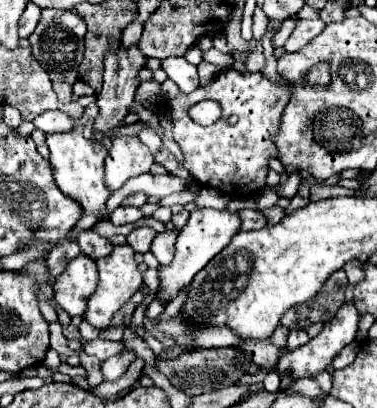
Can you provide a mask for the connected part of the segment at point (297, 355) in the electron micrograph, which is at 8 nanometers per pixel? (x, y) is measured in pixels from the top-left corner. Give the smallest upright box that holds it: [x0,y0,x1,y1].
[278,302,360,388]

